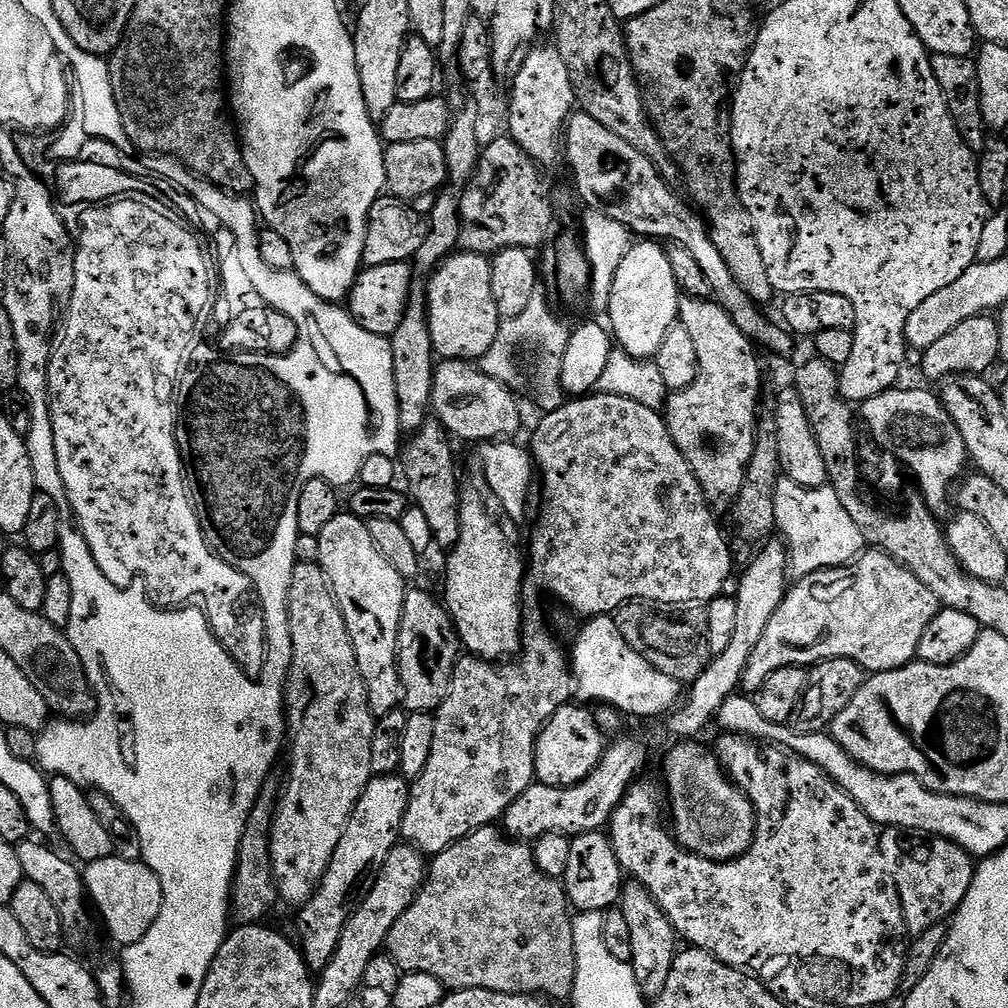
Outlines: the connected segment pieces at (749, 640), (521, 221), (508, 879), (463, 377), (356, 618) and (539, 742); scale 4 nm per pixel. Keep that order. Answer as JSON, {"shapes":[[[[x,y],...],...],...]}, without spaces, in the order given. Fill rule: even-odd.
{"shapes":[[[[772,538],[755,553],[752,565],[744,572],[740,585],[734,591],[734,599],[738,606],[737,620],[734,625],[734,635],[722,654],[712,657],[712,661],[702,670],[697,680],[691,681],[689,690],[682,703],[675,710],[667,713],[663,721],[664,728],[673,736],[673,741],[688,742],[696,736],[708,723],[715,721],[720,714],[722,702],[726,698],[737,695],[742,688],[742,674],[746,670],[746,662],[750,662],[750,654],[754,654],[754,646],[758,646],[762,633],[766,631],[770,618],[774,618],[774,610],[788,595],[790,587],[790,571],[788,549],[785,541]]],[[[504,136],[482,148],[479,165],[460,199],[460,248],[491,257],[507,248],[537,250],[548,240],[556,224],[556,208],[552,205],[552,192],[544,181],[545,173],[539,164],[518,146],[515,140]]],[[[489,826],[479,828],[462,838],[457,844],[451,844],[446,850],[435,853],[431,857],[430,867],[426,872],[426,879],[420,892],[414,898],[414,902],[394,922],[394,926],[388,935],[386,945],[387,955],[398,962],[401,973],[417,972],[418,974],[434,974],[438,982],[442,982],[445,989],[461,992],[462,990],[494,990],[502,994],[522,994],[523,996],[543,996],[549,1001],[567,1001],[574,990],[576,978],[576,955],[574,954],[574,930],[572,918],[574,912],[568,902],[568,896],[564,893],[564,885],[555,876],[548,876],[536,864],[536,853],[531,843],[517,840],[505,834],[499,827]]],[[[465,360],[439,361],[432,390],[432,412],[435,419],[457,441],[499,442],[515,437],[520,428],[520,404],[509,385],[498,382],[486,374],[483,367]]],[[[347,510],[330,518],[330,523],[320,531],[318,550],[319,566],[336,595],[342,616],[346,618],[346,630],[350,630],[350,638],[354,642],[354,654],[368,687],[372,713],[378,718],[388,715],[402,704],[402,681],[396,663],[396,647],[400,637],[406,582],[398,570],[386,562],[378,546],[374,546],[367,523]]],[[[576,702],[563,704],[536,739],[536,780],[539,783],[569,788],[586,779],[604,757],[605,733],[596,725],[595,715],[579,706],[584,707]]]]}

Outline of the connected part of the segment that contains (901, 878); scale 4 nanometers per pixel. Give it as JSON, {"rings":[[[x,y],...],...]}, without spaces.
{"rings":[[[884,828],[880,832],[880,853],[896,883],[900,895],[900,909],[913,937],[930,930],[930,926],[944,924],[966,898],[966,890],[970,890],[974,871],[973,857],[969,856],[966,850],[962,850],[962,846],[946,838],[931,836],[925,832],[912,832],[909,828]]]}

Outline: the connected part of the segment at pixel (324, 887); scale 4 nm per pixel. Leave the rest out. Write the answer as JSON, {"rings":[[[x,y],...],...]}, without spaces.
{"rings":[[[399,774],[373,775],[372,781],[369,782],[362,794],[362,798],[358,798],[358,802],[354,806],[352,816],[344,828],[342,842],[338,842],[338,850],[334,850],[334,858],[330,858],[330,866],[326,870],[322,882],[316,887],[316,893],[299,909],[300,917],[296,920],[297,926],[300,927],[298,947],[313,973],[323,972],[332,963],[337,950],[340,948],[340,939],[344,933],[344,928],[348,925],[348,919],[352,917],[354,906],[359,905],[370,881],[386,862],[390,850],[396,847],[401,839],[400,827],[402,826],[402,818],[406,814],[409,791],[409,781]]]}

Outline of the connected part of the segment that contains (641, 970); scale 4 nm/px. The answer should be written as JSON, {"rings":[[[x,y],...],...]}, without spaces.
{"rings":[[[629,879],[625,883],[618,901],[618,911],[626,914],[626,923],[630,925],[631,965],[638,978],[638,986],[646,998],[655,998],[662,994],[666,986],[666,978],[670,978],[672,963],[678,951],[678,937],[670,918],[658,906],[658,902],[650,894],[646,886],[639,881]]]}

